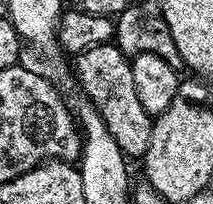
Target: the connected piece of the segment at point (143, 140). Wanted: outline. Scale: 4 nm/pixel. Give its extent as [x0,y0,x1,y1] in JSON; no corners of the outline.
[76,42,154,160]

